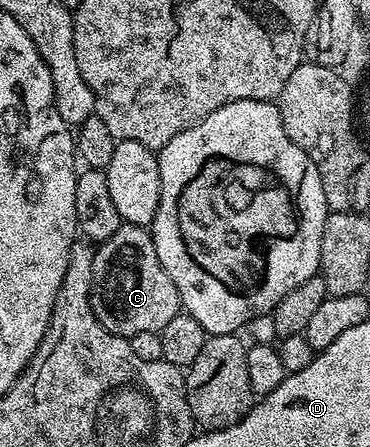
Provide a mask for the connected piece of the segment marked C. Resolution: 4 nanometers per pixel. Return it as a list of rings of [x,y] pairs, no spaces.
[[[122,224],[110,240],[99,243],[95,247],[94,276],[92,277],[92,310],[98,320],[111,334],[131,336],[136,332],[158,332],[174,320],[174,316],[181,313],[178,288],[174,288],[174,280],[166,276],[166,268],[156,255],[154,240],[151,233],[142,226]]]

